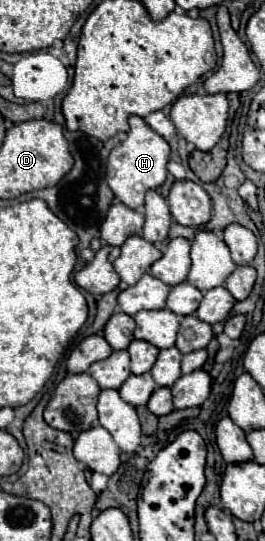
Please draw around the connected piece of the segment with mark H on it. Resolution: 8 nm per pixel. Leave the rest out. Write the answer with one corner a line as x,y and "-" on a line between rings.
132,115
130,117
130,131
128,137
110,153
108,159
108,171
106,171
106,181
114,195
130,209
138,209
144,205
144,195
150,189
162,187
166,181
166,165
170,157
170,147
166,139
162,139
142,117

